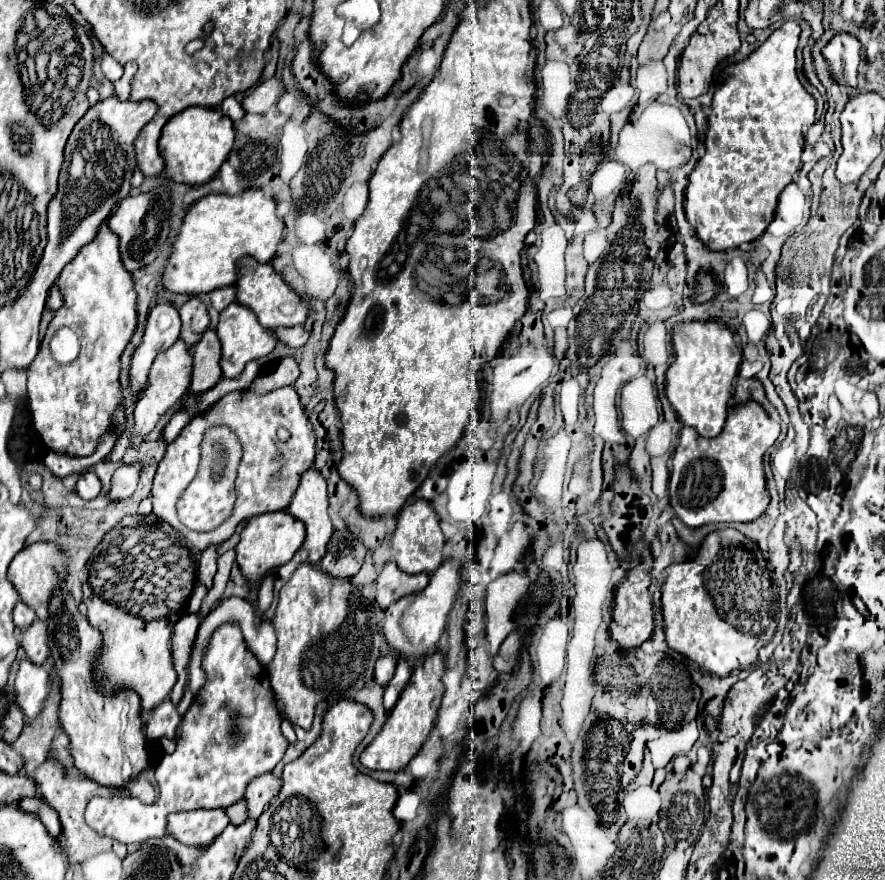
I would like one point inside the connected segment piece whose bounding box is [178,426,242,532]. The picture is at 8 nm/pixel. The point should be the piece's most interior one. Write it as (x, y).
(206, 503)

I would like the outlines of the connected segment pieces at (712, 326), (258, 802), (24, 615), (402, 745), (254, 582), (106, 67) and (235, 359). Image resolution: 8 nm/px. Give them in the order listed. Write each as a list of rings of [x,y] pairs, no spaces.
[[[680,322],[674,326],[672,332],[672,346],[674,346],[674,362],[666,370],[666,396],[684,426],[694,428],[704,438],[714,438],[720,434],[726,422],[728,398],[732,382],[738,374],[738,366],[742,362],[742,348],[736,344],[734,334],[720,322]]]
[[[264,774],[252,780],[244,794],[248,806],[248,818],[258,820],[260,814],[264,812],[264,806],[270,804],[270,800],[280,792],[280,788],[282,788],[282,780],[276,778],[274,774]]]
[[[18,602],[14,606],[14,624],[18,628],[28,628],[32,622],[34,622],[36,614],[32,612],[32,608],[28,608],[24,602]]]
[[[434,652],[422,666],[418,666],[410,682],[406,684],[404,692],[400,694],[400,700],[396,702],[394,710],[388,714],[386,724],[382,726],[380,734],[366,746],[366,750],[360,754],[360,762],[370,768],[370,770],[386,770],[386,772],[400,772],[406,768],[406,764],[416,756],[424,740],[428,738],[442,694],[444,694],[444,684],[442,684],[442,674],[444,674],[444,656],[440,652]]]
[[[286,510],[266,512],[248,520],[246,528],[240,534],[240,542],[236,546],[236,556],[238,556],[236,560],[242,570],[242,576],[250,582],[250,598],[248,598],[250,602],[256,600],[258,586],[264,580],[264,576],[268,576],[274,568],[280,568],[282,564],[292,560],[296,550],[302,546],[304,536],[306,536],[304,524],[294,516],[290,516]]]
[[[102,54],[100,58],[100,68],[104,72],[104,76],[110,80],[110,82],[116,82],[120,76],[122,76],[122,66],[110,56],[110,54]]]
[[[232,302],[228,308],[224,308],[220,312],[220,322],[216,326],[216,334],[222,344],[222,374],[226,378],[236,378],[250,360],[258,360],[258,358],[270,354],[278,342],[270,330],[262,328],[256,314],[238,302]]]

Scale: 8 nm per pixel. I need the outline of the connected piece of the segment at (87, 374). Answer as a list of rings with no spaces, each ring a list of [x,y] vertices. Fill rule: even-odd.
[[[108,220],[92,244],[86,244],[64,268],[56,286],[64,294],[64,304],[54,312],[48,334],[30,364],[28,404],[34,428],[50,450],[70,456],[90,456],[100,436],[112,426],[112,414],[122,400],[120,354],[136,328],[136,292],[132,274],[120,258],[120,240],[108,228]],[[62,326],[72,328],[80,338],[80,354],[70,364],[58,364],[50,356],[50,338]]]

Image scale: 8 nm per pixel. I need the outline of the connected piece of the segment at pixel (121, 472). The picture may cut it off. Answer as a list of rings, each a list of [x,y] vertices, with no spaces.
[[[138,464],[120,466],[112,476],[112,486],[110,486],[110,492],[108,492],[110,502],[124,500],[124,498],[132,496],[132,492],[136,490],[136,484],[138,484],[138,476],[140,476]]]

